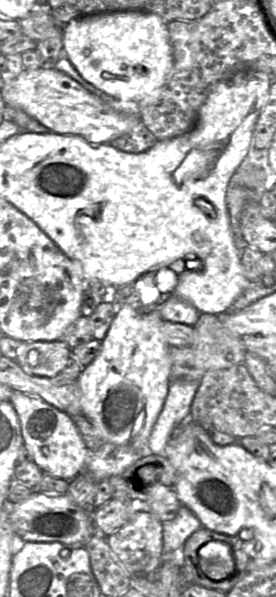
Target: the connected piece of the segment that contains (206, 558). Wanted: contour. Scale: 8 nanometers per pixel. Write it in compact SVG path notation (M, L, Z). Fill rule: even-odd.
M209 541L198 550L198 562L204 575L213 581L225 580L234 569L234 558L227 543Z

